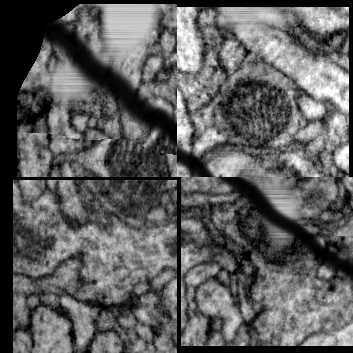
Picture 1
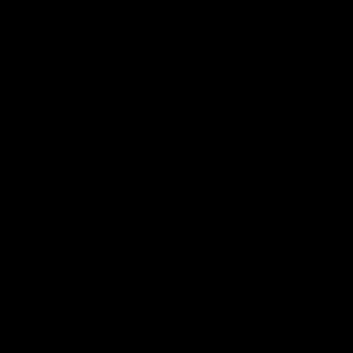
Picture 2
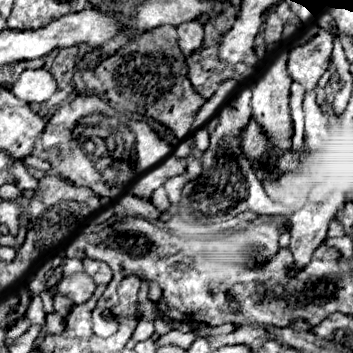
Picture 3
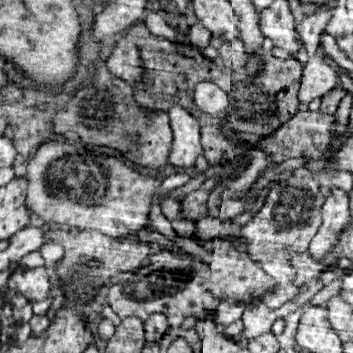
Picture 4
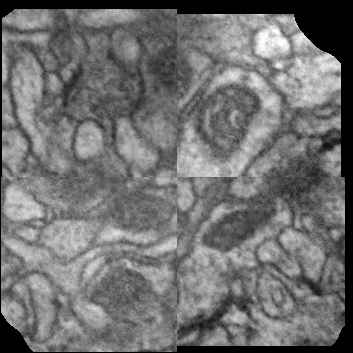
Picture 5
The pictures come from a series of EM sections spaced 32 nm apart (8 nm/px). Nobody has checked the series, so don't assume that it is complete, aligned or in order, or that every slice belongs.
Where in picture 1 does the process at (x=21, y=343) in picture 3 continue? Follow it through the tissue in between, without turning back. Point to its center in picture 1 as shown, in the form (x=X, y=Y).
(x=212, y=297)

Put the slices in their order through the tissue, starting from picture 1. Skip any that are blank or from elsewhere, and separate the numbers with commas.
1, 3, 5, 4

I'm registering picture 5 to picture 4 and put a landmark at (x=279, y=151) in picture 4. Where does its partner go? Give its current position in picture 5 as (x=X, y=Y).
(x=94, y=235)

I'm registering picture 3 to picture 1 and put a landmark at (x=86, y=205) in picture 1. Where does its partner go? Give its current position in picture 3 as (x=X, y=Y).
(x=242, y=239)

